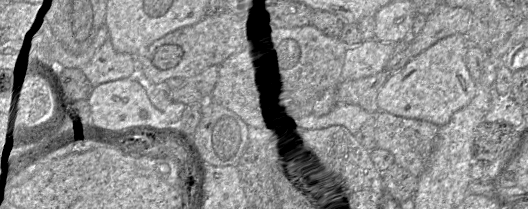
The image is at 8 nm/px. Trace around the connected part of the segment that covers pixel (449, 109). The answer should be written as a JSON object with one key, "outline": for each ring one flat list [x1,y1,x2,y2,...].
{"outline":[[453,34,445,37,421,52,400,70,390,74,377,95,379,111,394,116,431,122,438,127,449,122,452,115,468,105,477,93,477,82,471,77,465,62,469,42,465,35]]}

